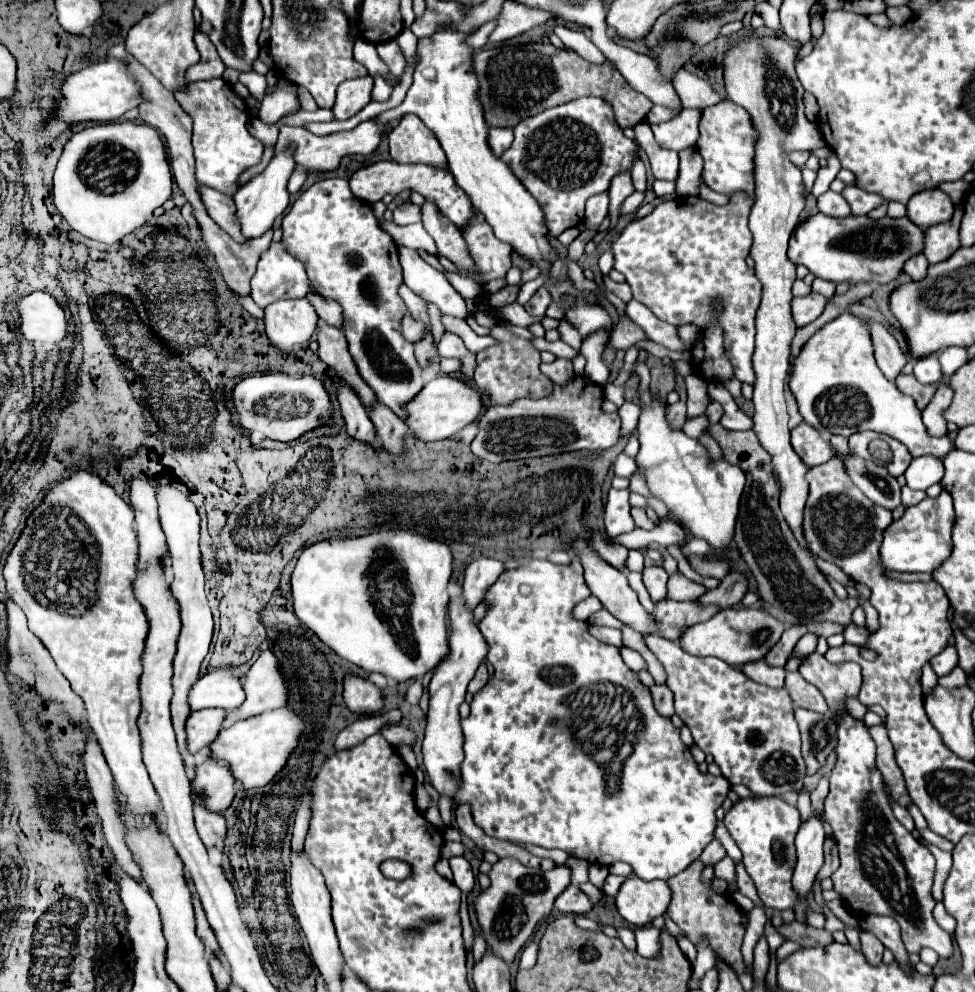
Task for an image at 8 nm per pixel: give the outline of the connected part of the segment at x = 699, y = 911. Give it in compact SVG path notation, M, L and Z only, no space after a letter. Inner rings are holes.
M695 860L687 870L673 876L671 880L667 880L667 884L671 888L671 904L667 908L667 914L687 934L687 938L693 944L699 942L703 936L707 936L713 952L719 958L727 960L727 964L731 964L737 974L743 974L747 970L747 966L745 966L743 956L741 956L741 942L743 942L745 928L749 922L749 912L741 910L739 904L735 900L731 900L729 896L725 900L723 894L717 894L713 890L711 882L705 882L701 878L703 868L705 868L703 862ZM741 926L743 926L743 932L741 932Z

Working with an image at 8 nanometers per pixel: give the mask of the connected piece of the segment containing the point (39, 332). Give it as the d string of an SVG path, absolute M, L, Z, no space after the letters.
M33 292L25 296L17 310L21 314L21 334L31 340L34 350L43 344L59 344L67 338L67 316L61 302L49 292Z

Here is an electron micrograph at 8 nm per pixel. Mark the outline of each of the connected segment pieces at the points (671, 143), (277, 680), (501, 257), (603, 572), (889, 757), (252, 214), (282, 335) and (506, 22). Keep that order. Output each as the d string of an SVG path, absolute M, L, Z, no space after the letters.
M687 108L677 118L651 126L659 146L671 148L675 152L681 152L685 148L695 146L695 142L699 138L697 124L699 124L701 112L703 112L701 108Z
M263 650L251 670L243 676L243 688L247 700L241 708L227 712L225 726L241 718L251 718L261 712L281 708L289 700L289 684L285 672L279 658L271 650Z
M475 212L475 222L469 234L465 234L471 258L477 264L477 278L489 282L493 278L503 278L511 268L511 246L497 240L485 218Z
M579 538L573 542L573 552L575 552L575 554L581 558L581 562L583 562L585 580L587 580L589 590L593 592L593 596L597 596L597 598L603 602L605 610L609 610L617 620L621 620L625 626L633 628L633 630L639 632L641 636L649 636L649 634L655 634L655 632L657 632L655 616L641 606L641 602L639 602L639 598L637 598L637 592L629 586L627 576L625 576L623 572L619 572L619 570L615 570L611 564L607 564L595 550L591 550L591 548L587 546L587 542L583 542L583 540L579 540Z
M883 724L879 726L871 726L869 728L869 734L877 746L877 756L875 756L875 762L877 762L877 768L883 776L883 780L889 784L889 790L891 790L891 796L901 804L901 806L909 806L909 792L905 788L905 780L903 780L903 774L895 762L895 756L893 756L893 746L887 738L887 730Z
M291 144L283 152L277 152L271 158L271 162L267 164L267 168L261 174L257 174L255 178L251 178L245 186L241 186L239 192L233 196L235 204L237 204L237 216L239 216L239 222L241 222L241 232L243 232L245 238L259 238L261 234L265 234L273 226L275 218L279 214L283 214L285 208L289 206L287 182L289 182L289 176L293 174L293 170L295 170L293 154L295 154L295 144Z
M305 298L277 300L265 308L265 330L279 350L293 350L311 340L317 326L317 312Z
M505 2L501 16L497 18L497 28L491 34L491 42L503 42L509 40L513 36L519 36L523 32L527 32L529 28L541 26L545 22L551 22L555 16L551 16L551 12L543 12L539 8L527 8L523 4L517 2Z

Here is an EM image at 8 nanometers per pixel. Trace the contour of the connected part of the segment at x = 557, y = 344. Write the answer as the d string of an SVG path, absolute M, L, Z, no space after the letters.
M535 338L535 340L533 340L533 344L535 344L539 350L547 350L552 352L557 358L572 360L579 353L579 351L571 348L562 340L548 342L543 340L543 338Z

